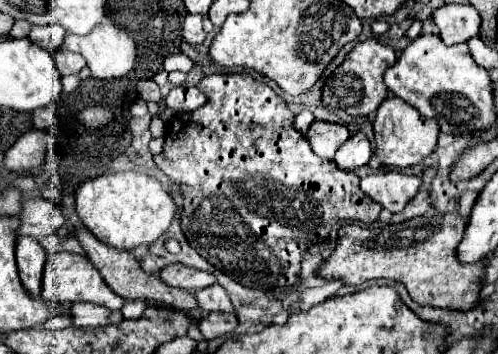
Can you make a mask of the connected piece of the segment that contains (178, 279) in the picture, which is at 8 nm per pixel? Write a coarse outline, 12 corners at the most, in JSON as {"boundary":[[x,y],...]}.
{"boundary":[[181,263],[167,265],[159,277],[197,293],[217,279]]}

